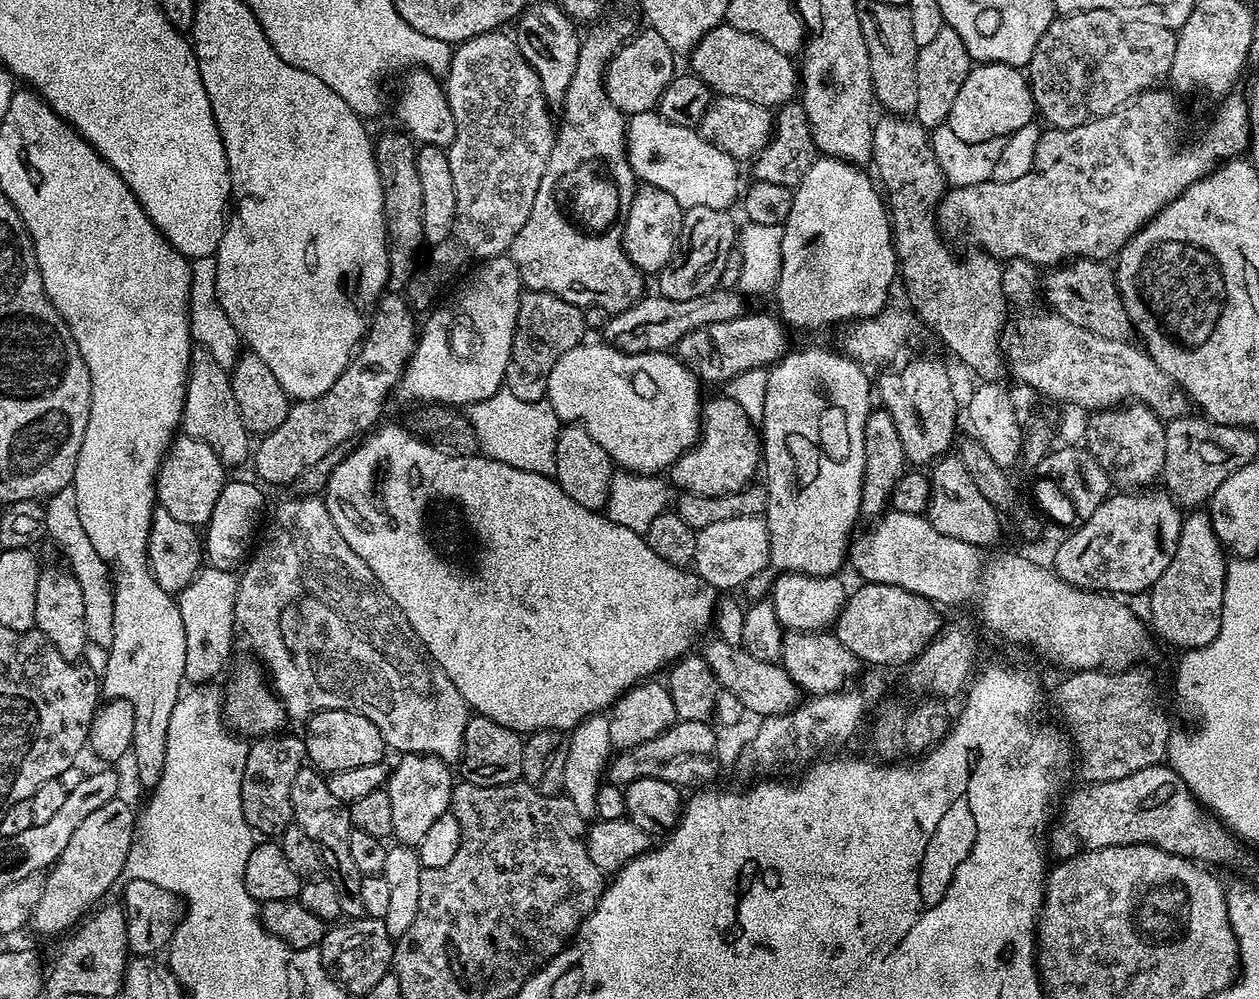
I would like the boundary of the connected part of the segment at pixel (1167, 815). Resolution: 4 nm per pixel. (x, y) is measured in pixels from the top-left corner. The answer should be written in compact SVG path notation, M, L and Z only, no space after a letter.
M1167 763L1151 764L1146 766L1146 770L1138 770L1121 780L1101 784L1089 783L1084 787L1088 788L1076 788L1065 798L1064 805L1061 808L1059 805L1058 815L1051 821L1046 844L1051 855L1053 852L1056 858L1077 856L1080 852L1102 850L1106 846L1152 844L1175 856L1184 856L1187 860L1205 862L1210 866L1236 864L1240 860L1241 841L1236 838L1228 840L1229 829L1205 809L1204 805L1193 796L1186 782L1182 782L1180 775L1173 768L1169 768Z

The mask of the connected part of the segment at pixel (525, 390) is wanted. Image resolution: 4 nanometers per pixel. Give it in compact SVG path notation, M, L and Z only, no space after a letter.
M528 290L521 295L518 318L512 331L512 360L506 362L504 375L504 388L514 394L514 398L522 398L522 402L538 402L547 397L554 362L585 339L584 316L581 308L549 292Z

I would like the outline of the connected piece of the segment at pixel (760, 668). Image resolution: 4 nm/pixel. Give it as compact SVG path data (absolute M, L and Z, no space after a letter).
M711 638L704 644L702 655L710 670L716 676L716 682L721 688L730 690L742 702L745 713L765 716L780 716L783 712L791 712L802 700L802 689L793 682L790 674L779 663L771 660L754 658L743 646L727 644L719 638Z

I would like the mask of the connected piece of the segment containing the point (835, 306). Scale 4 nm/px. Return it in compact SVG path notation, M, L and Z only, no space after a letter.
M821 155L812 161L799 184L795 185L790 218L786 218L782 226L782 266L774 289L775 311L785 325L824 328L839 320L877 316L885 311L888 291L898 280L896 246L885 197L873 177L864 172L867 171L863 167Z

